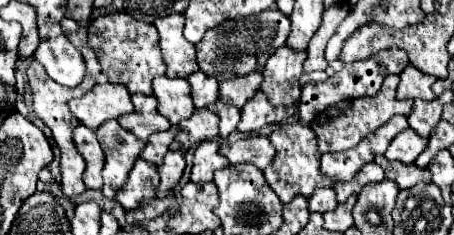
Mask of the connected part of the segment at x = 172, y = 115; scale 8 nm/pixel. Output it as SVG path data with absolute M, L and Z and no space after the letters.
M155 77L153 95L159 99L159 111L173 123L179 125L183 119L193 115L193 101L187 79L171 79L171 77Z

